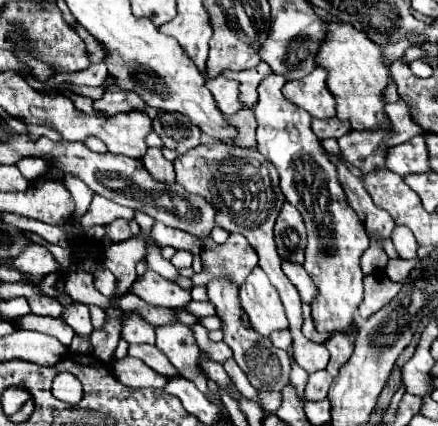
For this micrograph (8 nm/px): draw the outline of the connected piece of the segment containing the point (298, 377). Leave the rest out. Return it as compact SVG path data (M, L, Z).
M292 361L292 373L290 373L290 385L294 387L294 391L298 393L298 397L300 397L300 401L302 403L306 403L306 399L304 399L304 385L306 385L306 381L308 381L308 375Z

